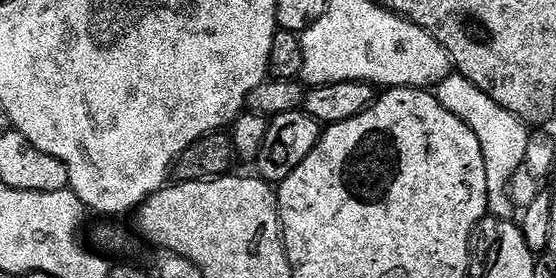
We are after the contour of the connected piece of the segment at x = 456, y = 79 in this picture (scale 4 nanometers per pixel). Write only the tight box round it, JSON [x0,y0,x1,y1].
[434,72,530,215]

